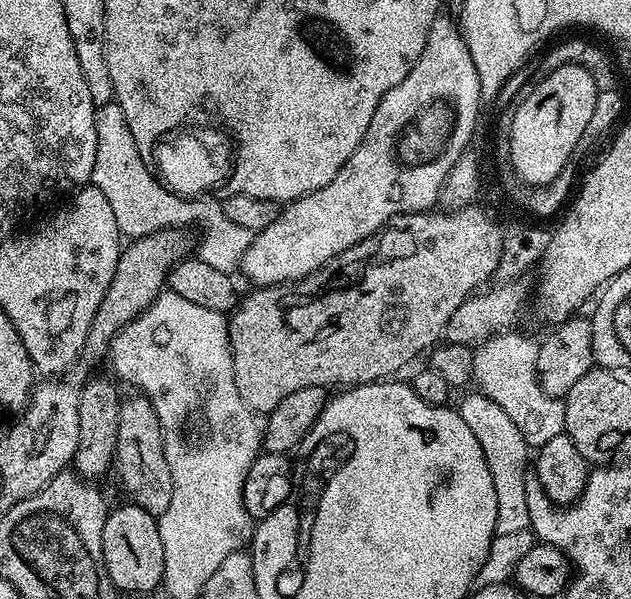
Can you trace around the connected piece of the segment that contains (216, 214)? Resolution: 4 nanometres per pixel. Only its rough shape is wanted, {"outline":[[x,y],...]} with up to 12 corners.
{"outline":[[115,101],[97,107],[91,183],[133,240],[195,222],[235,271],[254,234],[223,201],[162,186]]}

